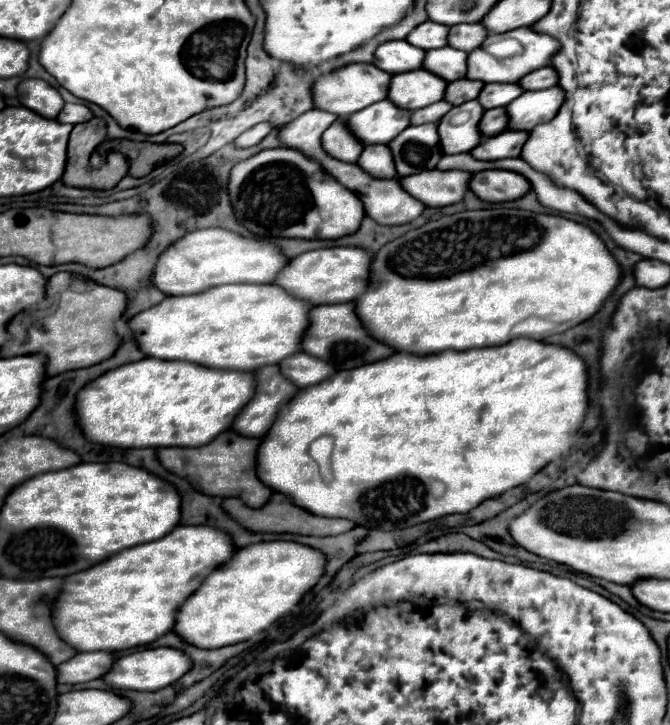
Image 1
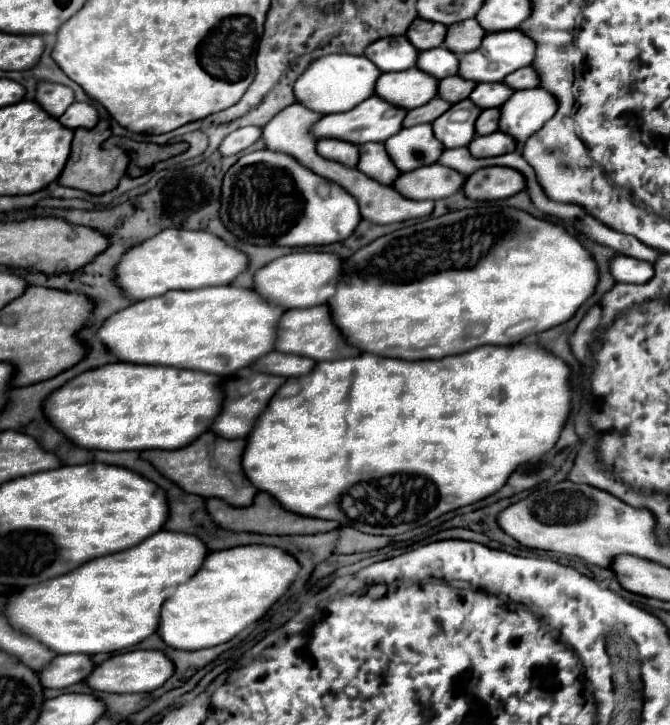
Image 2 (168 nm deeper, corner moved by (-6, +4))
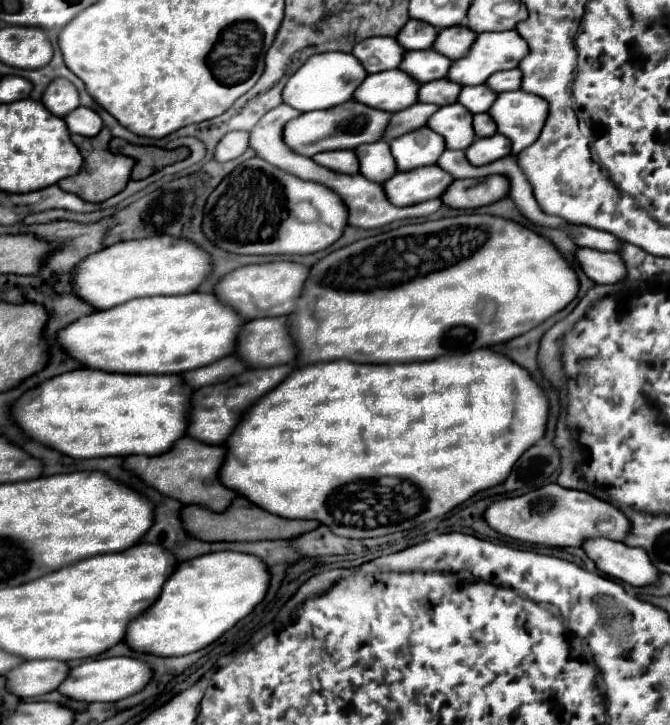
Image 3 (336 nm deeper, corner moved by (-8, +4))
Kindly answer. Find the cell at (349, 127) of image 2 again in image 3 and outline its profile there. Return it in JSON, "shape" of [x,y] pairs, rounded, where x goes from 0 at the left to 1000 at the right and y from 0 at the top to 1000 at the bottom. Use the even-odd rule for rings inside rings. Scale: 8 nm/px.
{"shape":[[[522,138],[516,143],[507,143],[501,149],[490,152],[472,152],[472,154],[454,154],[451,160],[433,166],[424,174],[424,196],[451,215],[469,215],[475,210],[487,207],[528,207],[537,199],[570,193],[573,177],[579,174],[582,154],[552,149],[546,143],[537,143],[531,138]]]}

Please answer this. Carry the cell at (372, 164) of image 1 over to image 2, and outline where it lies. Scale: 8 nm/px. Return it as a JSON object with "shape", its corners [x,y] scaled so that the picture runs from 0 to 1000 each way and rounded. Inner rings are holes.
{"shape":[[[558,196],[558,199],[540,199],[537,201],[537,223],[534,234],[552,243],[555,248],[564,248],[567,254],[585,254],[597,237],[588,232],[588,223],[582,221],[573,199]]]}

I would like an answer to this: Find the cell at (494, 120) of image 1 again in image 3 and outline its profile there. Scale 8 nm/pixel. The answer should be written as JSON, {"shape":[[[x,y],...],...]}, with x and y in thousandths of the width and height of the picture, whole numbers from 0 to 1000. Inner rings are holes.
{"shape":[[[722,154],[722,157],[710,157],[710,160],[707,160],[707,182],[710,182],[713,190],[740,185],[740,171],[737,171],[734,160],[728,160],[725,154]]]}

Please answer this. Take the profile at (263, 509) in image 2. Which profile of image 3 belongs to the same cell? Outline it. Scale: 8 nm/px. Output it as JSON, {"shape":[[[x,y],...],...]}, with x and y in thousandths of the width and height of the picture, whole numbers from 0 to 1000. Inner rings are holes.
{"shape":[[[355,684],[346,698],[331,706],[322,709],[313,701],[304,698],[278,698],[272,703],[272,717],[275,717],[275,728],[299,745],[307,748],[325,748],[325,745],[337,745],[337,748],[376,748],[376,745],[436,745],[448,737],[466,734],[478,726],[475,717],[430,717],[412,709],[403,709],[397,703],[391,703],[388,698],[376,695],[370,687]]]}

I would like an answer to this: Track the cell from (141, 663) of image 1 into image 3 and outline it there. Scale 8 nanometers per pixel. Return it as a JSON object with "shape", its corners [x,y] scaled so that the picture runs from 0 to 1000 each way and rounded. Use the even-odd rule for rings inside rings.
{"shape":[[[152,908],[152,910],[134,910],[113,921],[107,921],[104,932],[87,946],[93,957],[99,957],[107,966],[119,968],[176,968],[182,963],[191,963],[203,954],[209,954],[230,932],[230,924],[221,913],[212,913],[206,908]]]}

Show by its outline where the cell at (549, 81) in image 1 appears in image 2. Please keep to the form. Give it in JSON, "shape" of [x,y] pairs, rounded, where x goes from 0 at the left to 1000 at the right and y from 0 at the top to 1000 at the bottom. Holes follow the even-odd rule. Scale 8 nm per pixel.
{"shape":[[[785,91],[785,94],[776,94],[764,102],[758,102],[752,108],[752,116],[758,116],[767,124],[779,124],[779,121],[800,121],[806,116],[806,110],[803,110],[803,102],[797,99],[797,94]]]}

